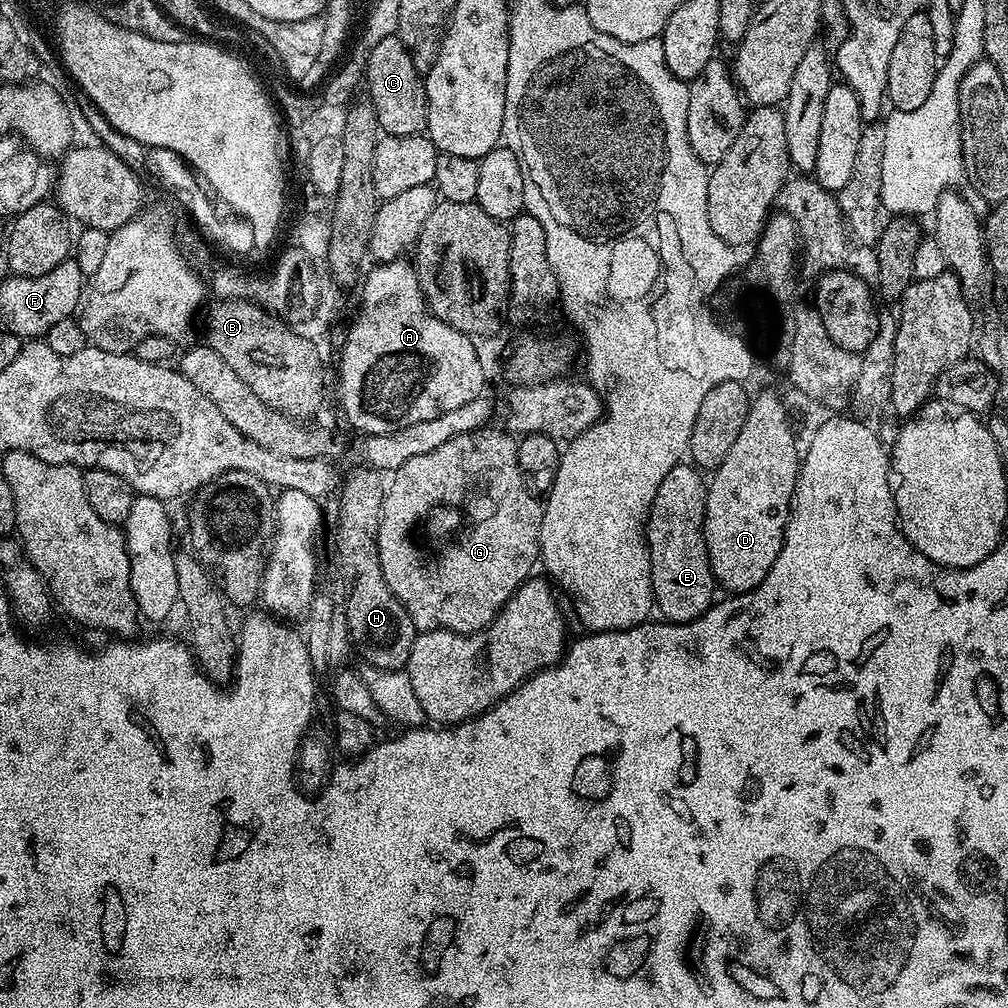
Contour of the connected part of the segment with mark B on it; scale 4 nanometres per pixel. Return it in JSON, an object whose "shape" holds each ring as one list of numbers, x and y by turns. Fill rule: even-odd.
{"shape":[[216,298,211,302,213,304,209,303,202,312,203,343,212,348,214,354,218,354,262,402,266,402,266,406,301,422,312,418,320,408,320,395,324,392,324,380,316,376,320,372,316,365,320,360,317,345,294,334,281,317,271,316,266,309,249,300]]}

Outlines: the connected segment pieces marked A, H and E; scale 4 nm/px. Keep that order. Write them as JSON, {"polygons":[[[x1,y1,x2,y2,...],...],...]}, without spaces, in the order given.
{"polygons":[[[407,259,390,260,377,263,376,268,368,272,368,277,364,280,364,297,360,300,360,309,356,312,356,325,348,332,348,337,344,340,344,353,340,356,340,400,344,403,344,412,348,415,348,420,360,434,371,434,373,432,389,432,398,430,402,426,410,426,414,422,426,422,426,418,438,418,438,414,446,414,446,410,455,410,458,406,463,406,465,402,470,402,470,398,481,395,484,388,484,364,480,361,480,356,476,353,473,337,462,334,454,330,446,322,442,322,432,312,428,310,428,302,424,299,424,291,420,289,420,283,416,277,415,267,411,263,407,264]],[[356,466,356,469,339,485,340,488,340,517,336,520,336,560,344,564,344,580,348,583,348,601,343,601,344,620,348,623,348,632,352,635,352,644,356,652,365,660,365,665,385,670,400,670,405,667,410,658,410,650,418,635,416,624,410,614,398,602,398,598,386,586,386,578,382,574,378,542,376,535,380,529,380,511,384,501,385,481,381,473,374,468]],[[691,463,676,464,674,470,670,470,666,478,662,478,662,486,658,486,658,494,654,494,654,502,648,511,646,539,652,567,652,598,655,611,661,612,664,615,661,617,670,624,688,624,692,620,697,620,703,612,712,607,714,603,712,595,718,592,718,585,712,577,712,567,702,531,708,489,705,477,699,475,703,476]]]}

